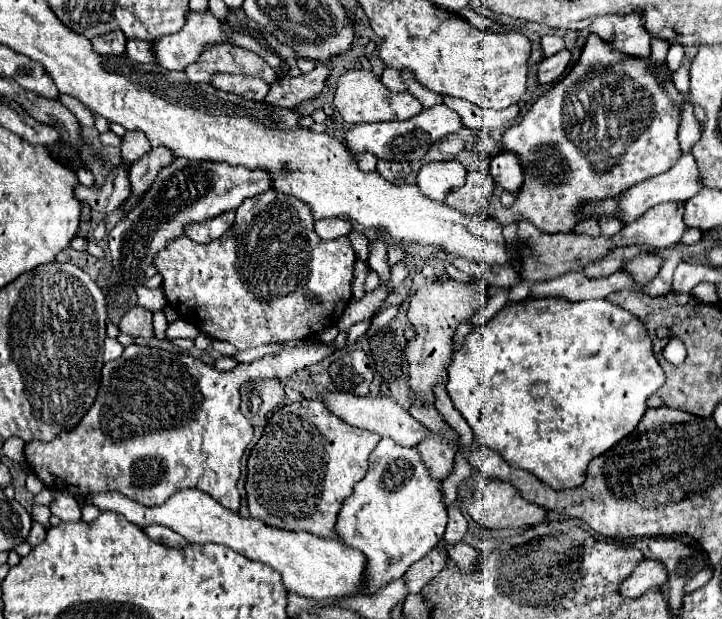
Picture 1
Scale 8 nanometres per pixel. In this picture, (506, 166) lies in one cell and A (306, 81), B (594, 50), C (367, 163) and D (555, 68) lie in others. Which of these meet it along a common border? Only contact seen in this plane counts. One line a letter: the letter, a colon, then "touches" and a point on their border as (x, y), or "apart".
A: apart
B: touches (519, 164)
C: apart
D: apart

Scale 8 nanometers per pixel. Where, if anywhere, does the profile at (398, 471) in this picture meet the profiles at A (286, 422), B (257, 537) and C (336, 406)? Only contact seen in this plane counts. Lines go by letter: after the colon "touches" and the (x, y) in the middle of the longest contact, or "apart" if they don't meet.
A: touches (353, 488)
B: touches (364, 557)
C: touches (397, 443)

